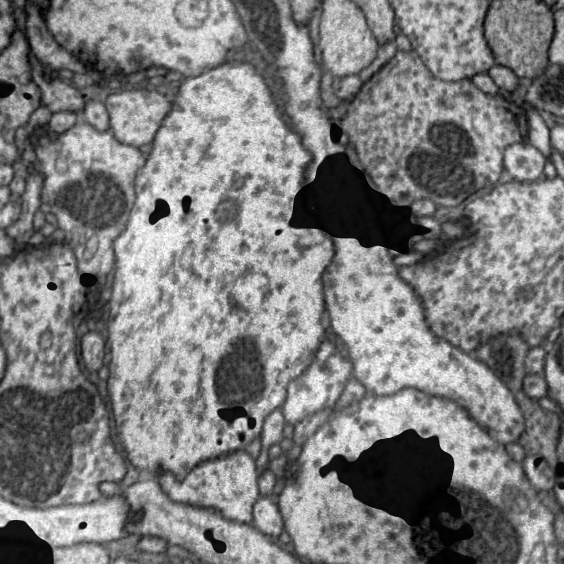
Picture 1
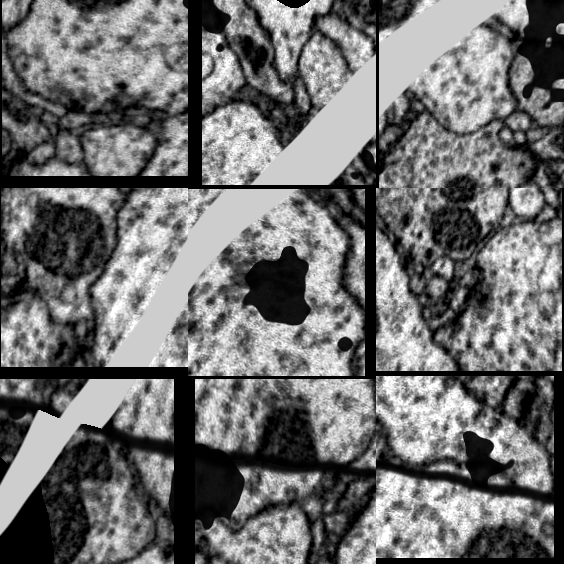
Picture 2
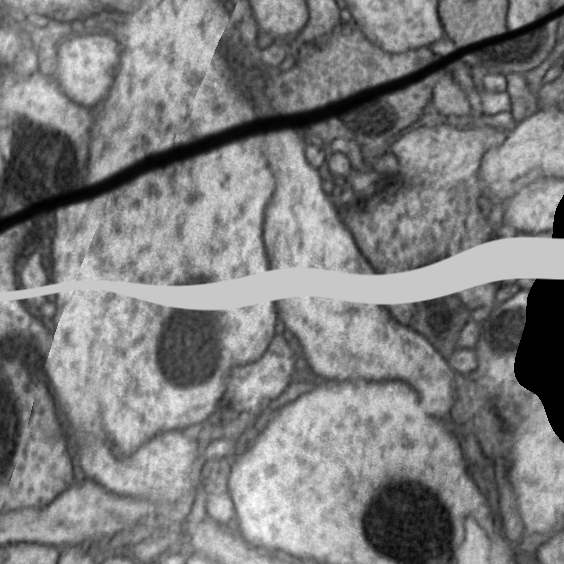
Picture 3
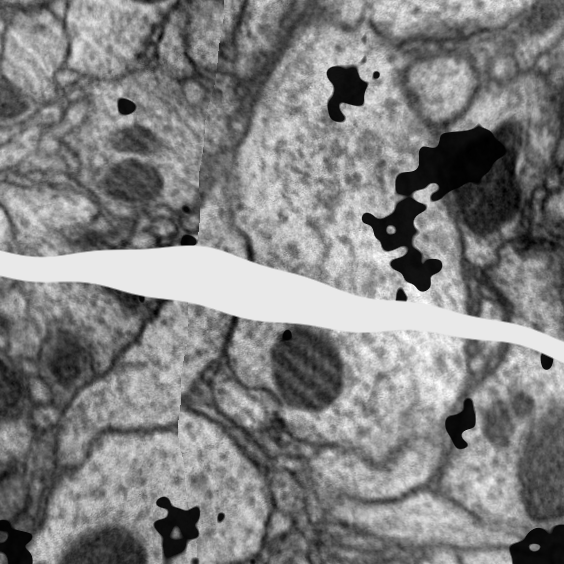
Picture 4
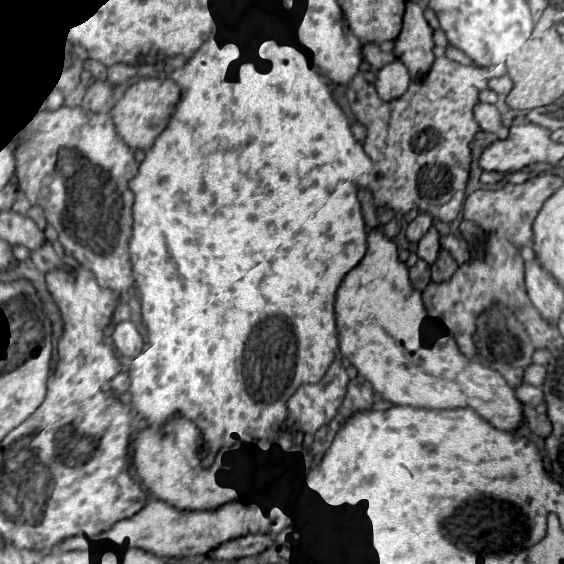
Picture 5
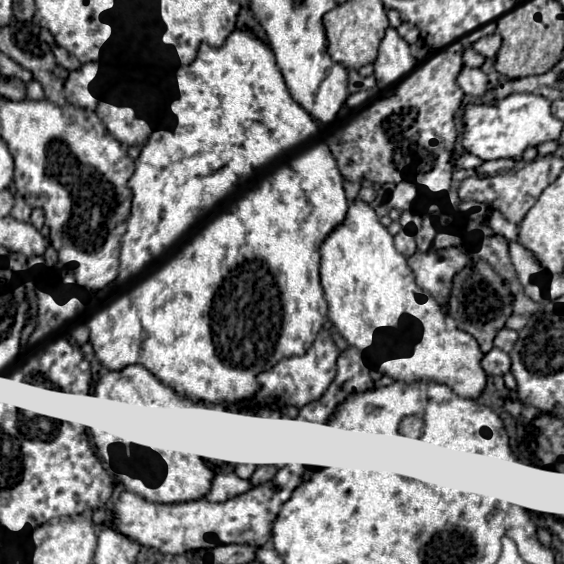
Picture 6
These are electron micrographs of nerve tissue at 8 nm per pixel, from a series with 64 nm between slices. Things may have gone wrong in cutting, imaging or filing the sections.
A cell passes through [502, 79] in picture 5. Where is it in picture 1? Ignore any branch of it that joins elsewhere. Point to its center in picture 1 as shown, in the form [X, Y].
[503, 77]

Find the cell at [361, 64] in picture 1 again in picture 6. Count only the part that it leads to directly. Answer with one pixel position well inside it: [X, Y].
[353, 31]

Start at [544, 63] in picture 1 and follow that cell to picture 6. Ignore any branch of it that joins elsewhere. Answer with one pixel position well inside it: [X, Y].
[533, 29]

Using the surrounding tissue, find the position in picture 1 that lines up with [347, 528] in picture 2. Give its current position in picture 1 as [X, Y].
[288, 472]

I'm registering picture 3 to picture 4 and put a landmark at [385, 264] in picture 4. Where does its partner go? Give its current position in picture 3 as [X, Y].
[118, 251]

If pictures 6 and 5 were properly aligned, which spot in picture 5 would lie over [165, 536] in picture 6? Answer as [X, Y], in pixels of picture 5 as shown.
[203, 540]

